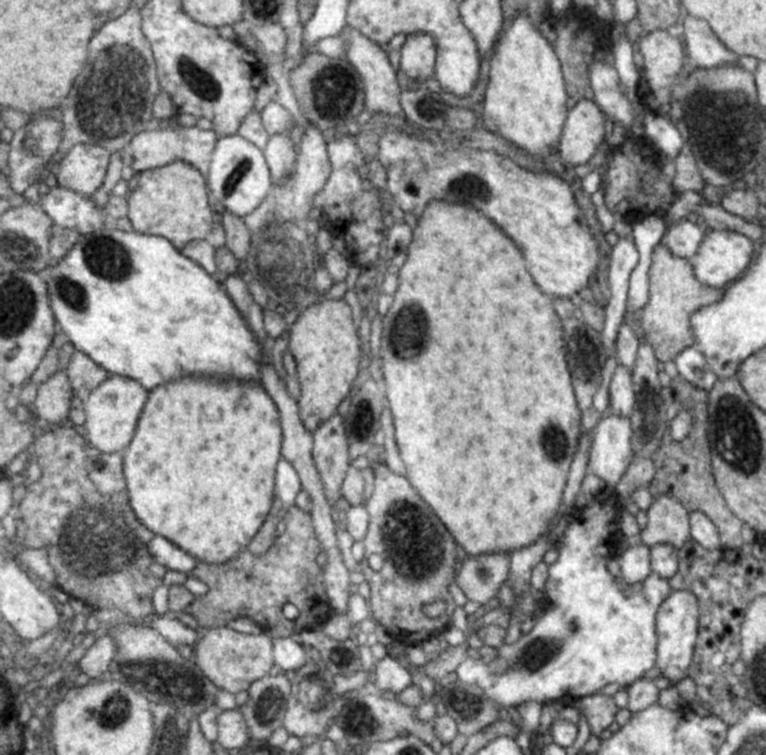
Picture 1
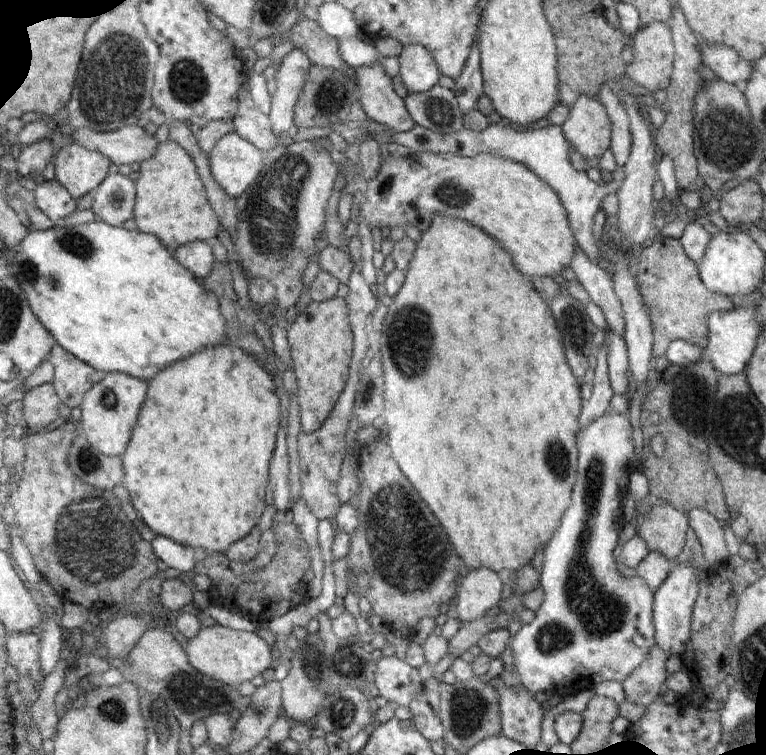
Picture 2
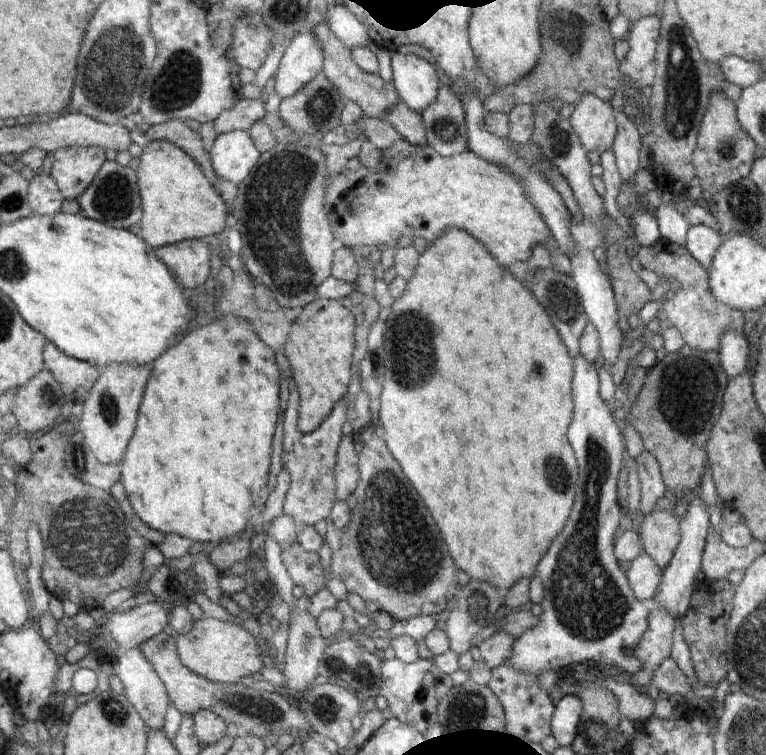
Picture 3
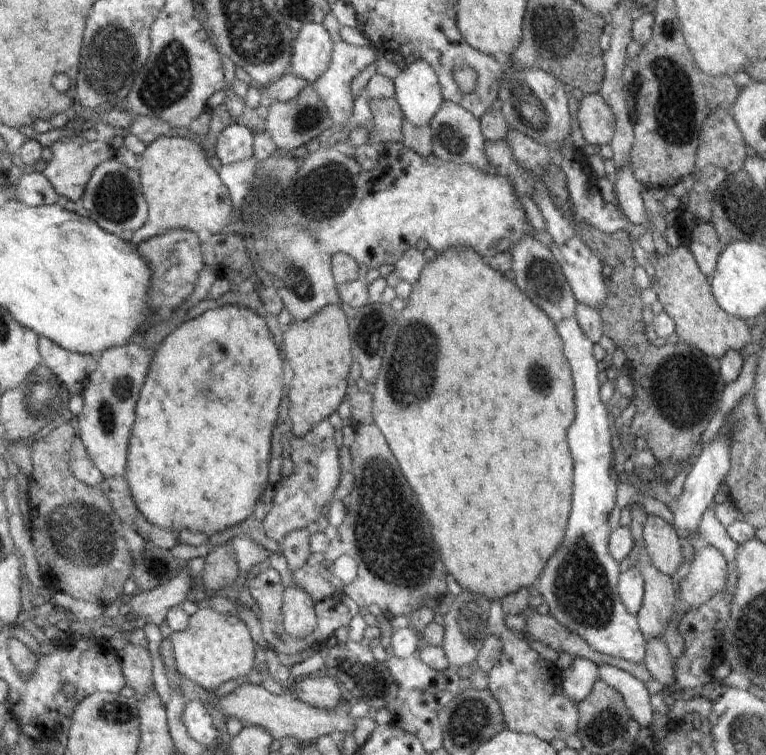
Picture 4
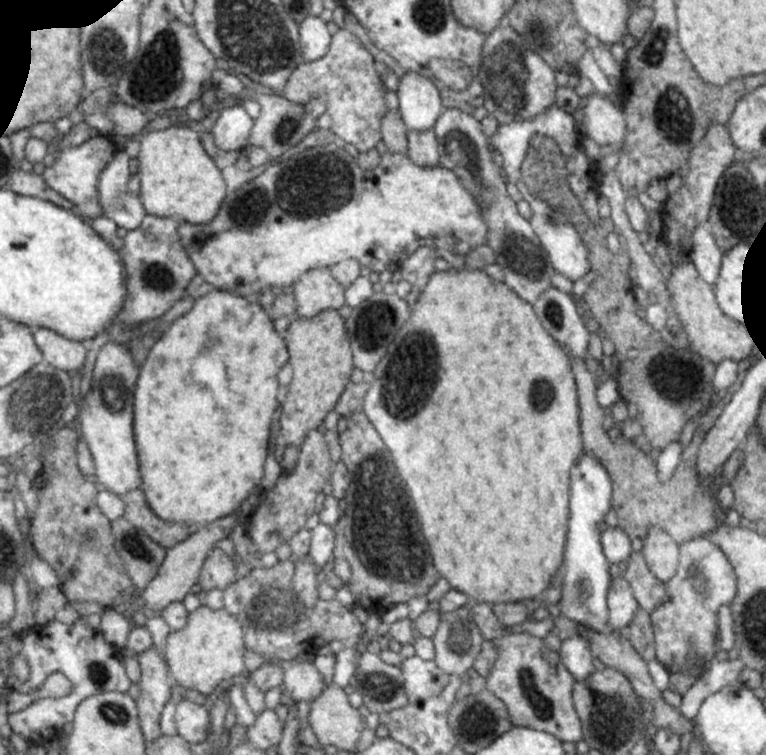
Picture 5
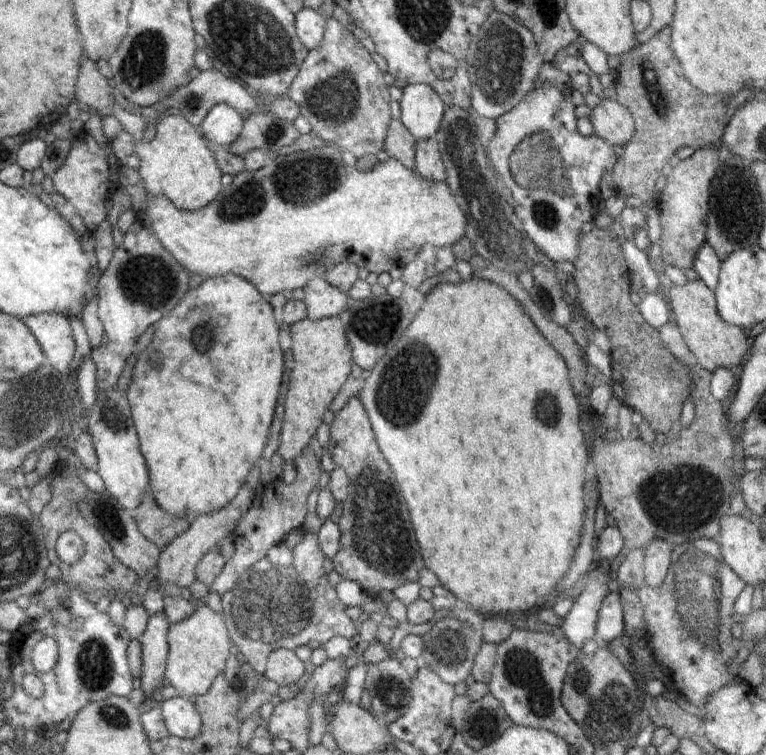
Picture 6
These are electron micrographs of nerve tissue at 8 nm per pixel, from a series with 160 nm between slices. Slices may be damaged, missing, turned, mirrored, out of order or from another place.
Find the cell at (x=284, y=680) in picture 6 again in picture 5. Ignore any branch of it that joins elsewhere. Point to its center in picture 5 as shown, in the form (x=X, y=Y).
(x=304, y=683)

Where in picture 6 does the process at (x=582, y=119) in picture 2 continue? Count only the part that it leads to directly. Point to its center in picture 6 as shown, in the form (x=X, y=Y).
(x=613, y=122)

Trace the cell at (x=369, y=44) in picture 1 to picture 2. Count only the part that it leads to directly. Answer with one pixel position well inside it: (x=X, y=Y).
(x=377, y=97)

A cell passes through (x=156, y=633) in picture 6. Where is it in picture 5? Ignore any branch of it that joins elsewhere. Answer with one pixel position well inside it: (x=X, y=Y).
(x=153, y=682)

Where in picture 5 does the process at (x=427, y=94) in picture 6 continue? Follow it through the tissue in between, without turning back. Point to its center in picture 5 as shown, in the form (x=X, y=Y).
(x=420, y=104)

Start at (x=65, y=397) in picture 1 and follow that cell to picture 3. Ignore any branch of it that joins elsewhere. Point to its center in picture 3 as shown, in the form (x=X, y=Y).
(x=38, y=405)

